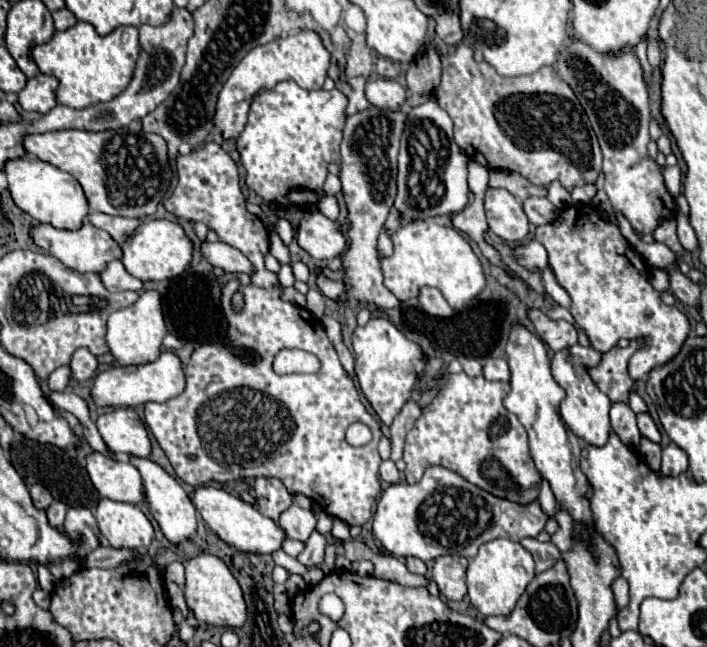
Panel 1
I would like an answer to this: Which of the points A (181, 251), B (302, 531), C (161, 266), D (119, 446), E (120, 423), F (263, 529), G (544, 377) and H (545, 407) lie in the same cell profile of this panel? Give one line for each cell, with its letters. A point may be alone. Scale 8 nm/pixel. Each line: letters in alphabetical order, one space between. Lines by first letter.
A C
B
D E
F
G H

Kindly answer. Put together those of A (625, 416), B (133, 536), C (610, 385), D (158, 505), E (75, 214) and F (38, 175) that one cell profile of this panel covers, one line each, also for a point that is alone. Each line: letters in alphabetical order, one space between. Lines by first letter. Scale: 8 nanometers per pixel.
A
B
C
D
E F

